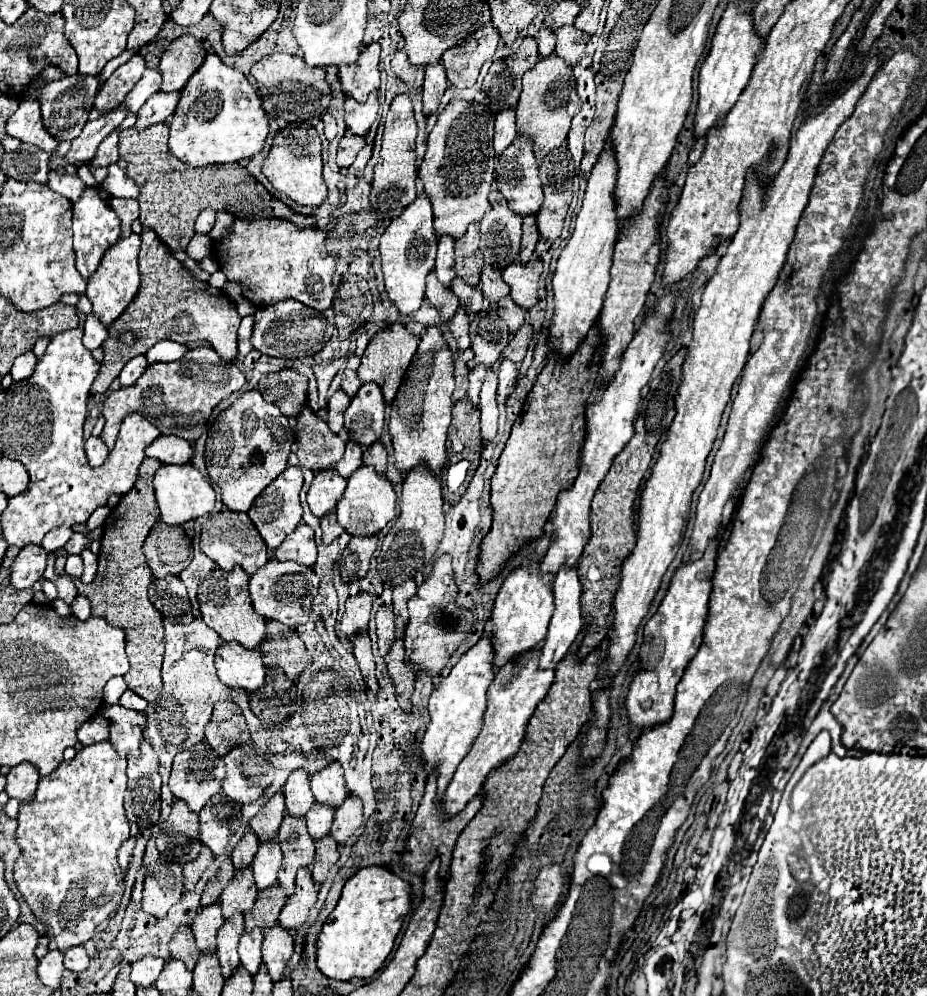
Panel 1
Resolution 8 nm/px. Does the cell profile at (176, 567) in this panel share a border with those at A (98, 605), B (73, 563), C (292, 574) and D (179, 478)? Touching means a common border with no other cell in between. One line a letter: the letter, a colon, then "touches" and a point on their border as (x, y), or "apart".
A: touches (143, 552)
B: apart
C: apart
D: touches (168, 523)

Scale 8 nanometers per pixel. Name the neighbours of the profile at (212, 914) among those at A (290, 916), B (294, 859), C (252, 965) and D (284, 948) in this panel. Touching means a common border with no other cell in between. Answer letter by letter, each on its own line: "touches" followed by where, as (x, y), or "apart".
A: apart
B: apart
C: apart
D: apart

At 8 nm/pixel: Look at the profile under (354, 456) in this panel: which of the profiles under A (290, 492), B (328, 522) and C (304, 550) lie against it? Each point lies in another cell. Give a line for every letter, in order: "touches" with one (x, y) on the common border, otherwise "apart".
A: apart
B: apart
C: apart

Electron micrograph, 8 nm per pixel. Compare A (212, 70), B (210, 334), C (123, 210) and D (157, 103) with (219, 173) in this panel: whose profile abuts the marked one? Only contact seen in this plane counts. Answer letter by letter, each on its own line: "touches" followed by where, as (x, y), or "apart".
A: touches (188, 163)
B: touches (158, 237)
C: touches (138, 208)
D: touches (149, 127)

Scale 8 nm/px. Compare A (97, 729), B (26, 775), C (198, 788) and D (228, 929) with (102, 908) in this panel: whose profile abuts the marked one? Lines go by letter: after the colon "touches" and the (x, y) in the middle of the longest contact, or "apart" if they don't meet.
A: touches (97, 742)
B: touches (34, 793)
C: apart
D: apart

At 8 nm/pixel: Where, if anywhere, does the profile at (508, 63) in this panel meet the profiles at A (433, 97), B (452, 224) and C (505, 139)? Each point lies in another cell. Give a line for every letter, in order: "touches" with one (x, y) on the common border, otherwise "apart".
A: apart
B: touches (485, 103)
C: touches (506, 109)

